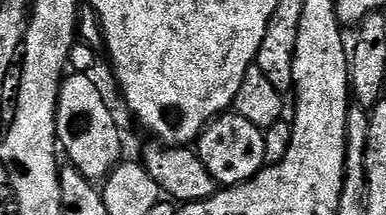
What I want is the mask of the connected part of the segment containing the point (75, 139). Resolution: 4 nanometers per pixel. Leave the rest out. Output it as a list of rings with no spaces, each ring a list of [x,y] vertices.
[[[67,73],[58,93],[56,112],[58,145],[68,156],[67,161],[84,177],[93,182],[102,182],[118,166],[121,156],[122,130],[102,95],[102,90],[86,74]]]

